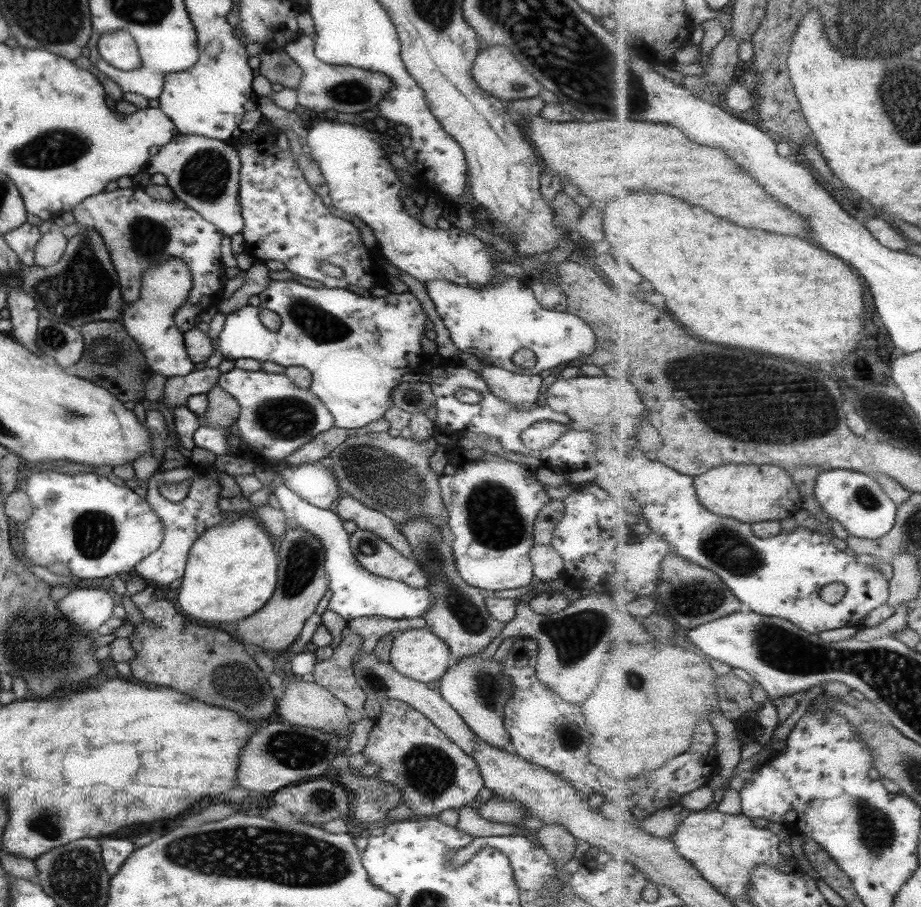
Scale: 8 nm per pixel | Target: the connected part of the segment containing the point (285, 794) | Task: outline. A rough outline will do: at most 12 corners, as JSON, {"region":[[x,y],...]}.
{"region":[[319,777],[273,794],[295,816],[325,825],[349,815],[350,798]]}

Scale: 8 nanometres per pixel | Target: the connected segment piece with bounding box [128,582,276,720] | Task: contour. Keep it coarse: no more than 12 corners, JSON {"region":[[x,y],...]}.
{"region":[[156,588],[130,597],[130,676],[235,710],[275,712],[267,674]]}

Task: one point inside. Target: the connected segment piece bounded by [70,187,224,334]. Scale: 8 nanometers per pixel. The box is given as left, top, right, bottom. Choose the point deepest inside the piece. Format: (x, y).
(138, 232)

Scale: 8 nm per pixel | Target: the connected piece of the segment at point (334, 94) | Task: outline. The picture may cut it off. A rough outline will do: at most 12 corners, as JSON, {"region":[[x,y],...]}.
{"region":[[300,32],[282,49],[303,71],[297,104],[363,112],[392,87],[383,73],[317,60]]}

